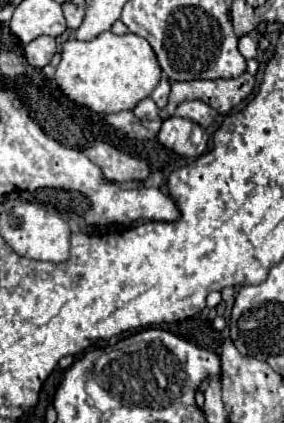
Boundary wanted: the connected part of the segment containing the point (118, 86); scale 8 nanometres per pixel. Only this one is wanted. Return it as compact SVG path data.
M106 31L92 41L68 39L62 45L62 59L54 75L58 87L70 101L98 113L120 113L134 109L152 93L160 77L162 69L156 53L144 37L134 33L114 35L112 31Z

